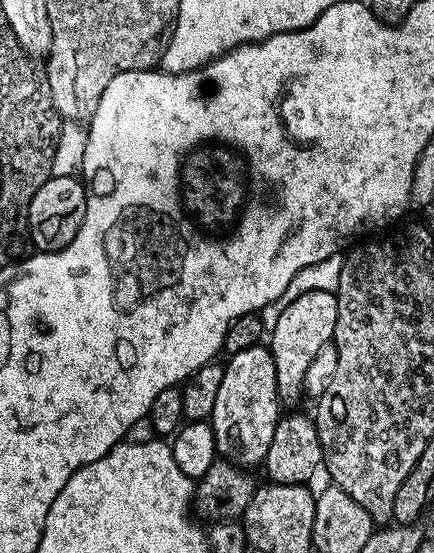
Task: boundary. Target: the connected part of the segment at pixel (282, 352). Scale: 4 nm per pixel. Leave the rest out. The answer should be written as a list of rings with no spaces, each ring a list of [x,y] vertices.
[[[330,291],[302,293],[298,301],[290,301],[290,305],[282,309],[282,317],[278,317],[278,325],[274,325],[270,333],[270,350],[274,357],[274,373],[278,377],[281,400],[301,398],[306,369],[310,369],[310,361],[318,357],[318,349],[332,342],[337,317],[336,296]]]

